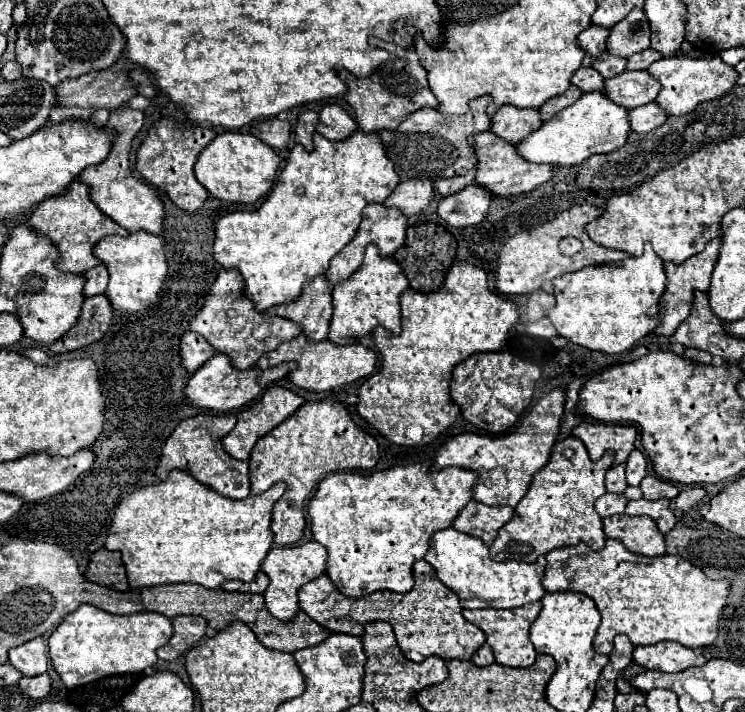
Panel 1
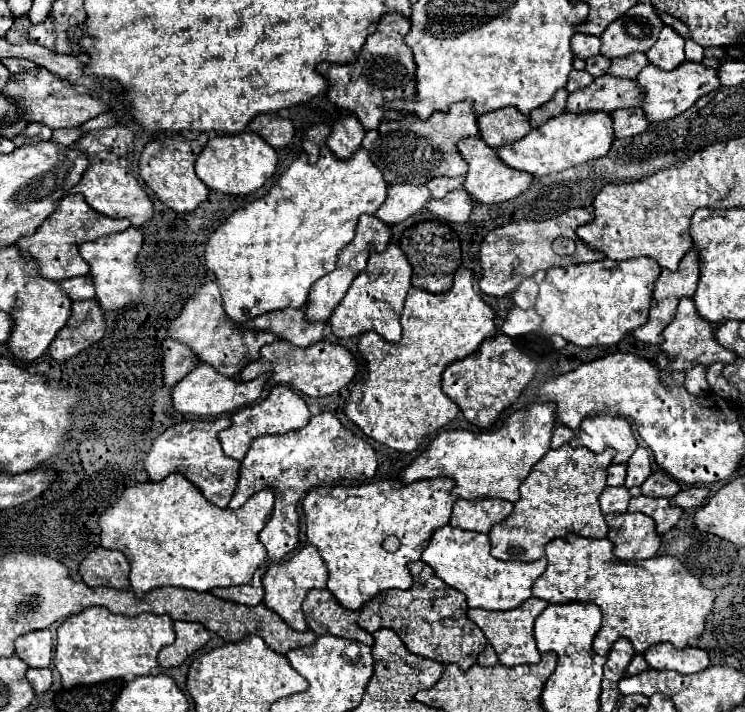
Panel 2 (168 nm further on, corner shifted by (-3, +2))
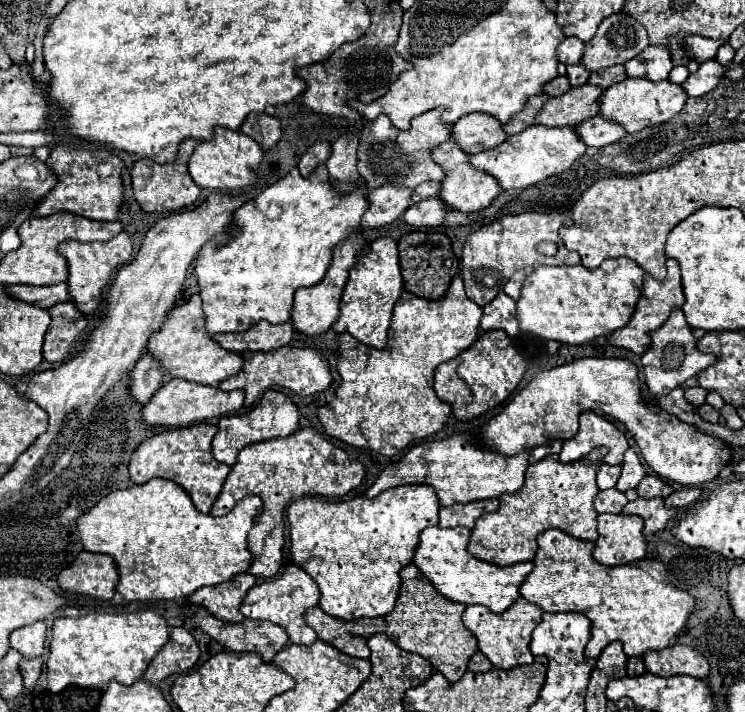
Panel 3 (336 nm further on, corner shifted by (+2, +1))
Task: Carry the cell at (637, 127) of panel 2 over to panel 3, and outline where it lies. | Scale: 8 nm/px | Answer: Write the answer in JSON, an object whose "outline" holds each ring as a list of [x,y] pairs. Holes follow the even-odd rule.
{"outline":[[[597,115],[595,119],[587,119],[587,121],[579,123],[577,133],[579,133],[581,141],[589,147],[605,147],[609,143],[619,141],[623,135],[627,135],[627,131],[619,123],[605,119],[601,115]]]}

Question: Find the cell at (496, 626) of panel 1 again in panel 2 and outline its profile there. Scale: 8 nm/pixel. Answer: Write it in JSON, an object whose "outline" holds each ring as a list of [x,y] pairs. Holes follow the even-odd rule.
{"outline":[[[530,598],[528,602],[522,602],[518,608],[508,612],[490,612],[484,608],[470,608],[468,618],[480,626],[484,636],[488,638],[490,646],[496,650],[500,664],[504,666],[518,666],[518,664],[536,664],[540,662],[540,652],[536,648],[534,640],[534,620],[542,614],[542,610],[548,606],[548,602],[540,598]]]}

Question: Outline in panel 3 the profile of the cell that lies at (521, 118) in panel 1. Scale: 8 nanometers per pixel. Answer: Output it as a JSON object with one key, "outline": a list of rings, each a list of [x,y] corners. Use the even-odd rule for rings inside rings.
{"outline":[[[471,113],[467,117],[461,117],[453,125],[453,141],[461,145],[463,151],[475,155],[479,151],[491,149],[495,145],[501,145],[509,135],[505,133],[503,125],[487,115],[487,113]]]}

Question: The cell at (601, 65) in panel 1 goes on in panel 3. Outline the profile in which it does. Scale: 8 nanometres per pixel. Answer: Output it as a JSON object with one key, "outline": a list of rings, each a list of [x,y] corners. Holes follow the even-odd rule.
{"outline":[[[581,63],[567,67],[567,77],[569,77],[571,87],[579,87],[579,85],[587,83],[589,75],[591,75],[591,71],[589,71],[585,65],[581,65]]]}

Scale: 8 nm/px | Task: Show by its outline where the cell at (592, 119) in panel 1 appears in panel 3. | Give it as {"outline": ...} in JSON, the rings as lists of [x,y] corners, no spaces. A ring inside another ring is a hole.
{"outline":[[[531,125],[525,131],[509,137],[501,145],[471,155],[471,165],[479,171],[491,173],[503,189],[517,189],[529,187],[535,183],[545,181],[551,175],[557,175],[571,167],[575,159],[585,153],[585,145],[577,133],[577,127],[545,127],[545,125]]]}

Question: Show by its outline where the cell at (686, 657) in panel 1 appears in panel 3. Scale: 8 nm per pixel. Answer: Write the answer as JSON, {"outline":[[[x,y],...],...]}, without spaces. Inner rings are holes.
{"outline":[[[673,645],[661,651],[647,651],[643,655],[643,663],[649,673],[659,677],[691,675],[705,679],[709,673],[707,659],[697,649],[687,645]]]}

